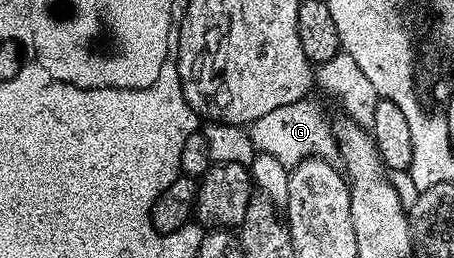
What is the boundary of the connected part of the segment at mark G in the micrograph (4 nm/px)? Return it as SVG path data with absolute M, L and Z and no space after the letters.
M304 99L286 104L285 107L275 108L268 115L263 115L261 119L252 122L249 134L256 150L275 157L288 169L295 168L309 157L332 160L338 154L336 134L327 126L322 111L310 101Z

